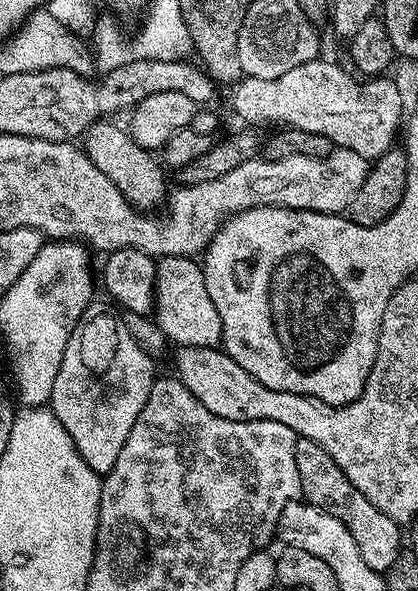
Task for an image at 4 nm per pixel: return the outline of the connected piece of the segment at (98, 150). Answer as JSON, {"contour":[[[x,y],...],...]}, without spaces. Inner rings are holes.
{"contour":[[[100,120],[92,124],[82,139],[82,149],[87,151],[93,164],[101,168],[101,172],[105,172],[113,184],[117,184],[125,200],[129,200],[136,210],[151,212],[156,209],[154,206],[162,207],[169,194],[169,185],[163,179],[165,170],[160,159],[152,151],[138,146],[124,127],[122,130],[111,122],[114,121]]]}

